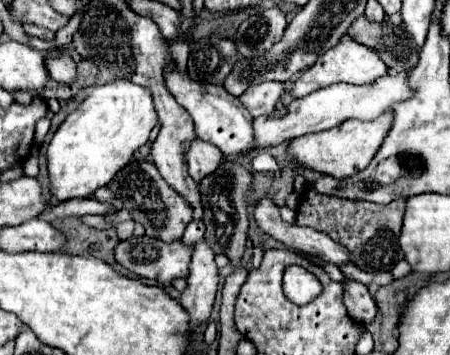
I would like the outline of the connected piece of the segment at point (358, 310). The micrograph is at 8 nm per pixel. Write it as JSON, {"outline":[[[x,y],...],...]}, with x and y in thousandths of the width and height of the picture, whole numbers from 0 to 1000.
{"outline":[[[771,786],[762,803],[767,803],[767,870],[776,876],[776,893],[802,915],[824,910],[838,887],[838,859],[816,808],[784,786]]]}

